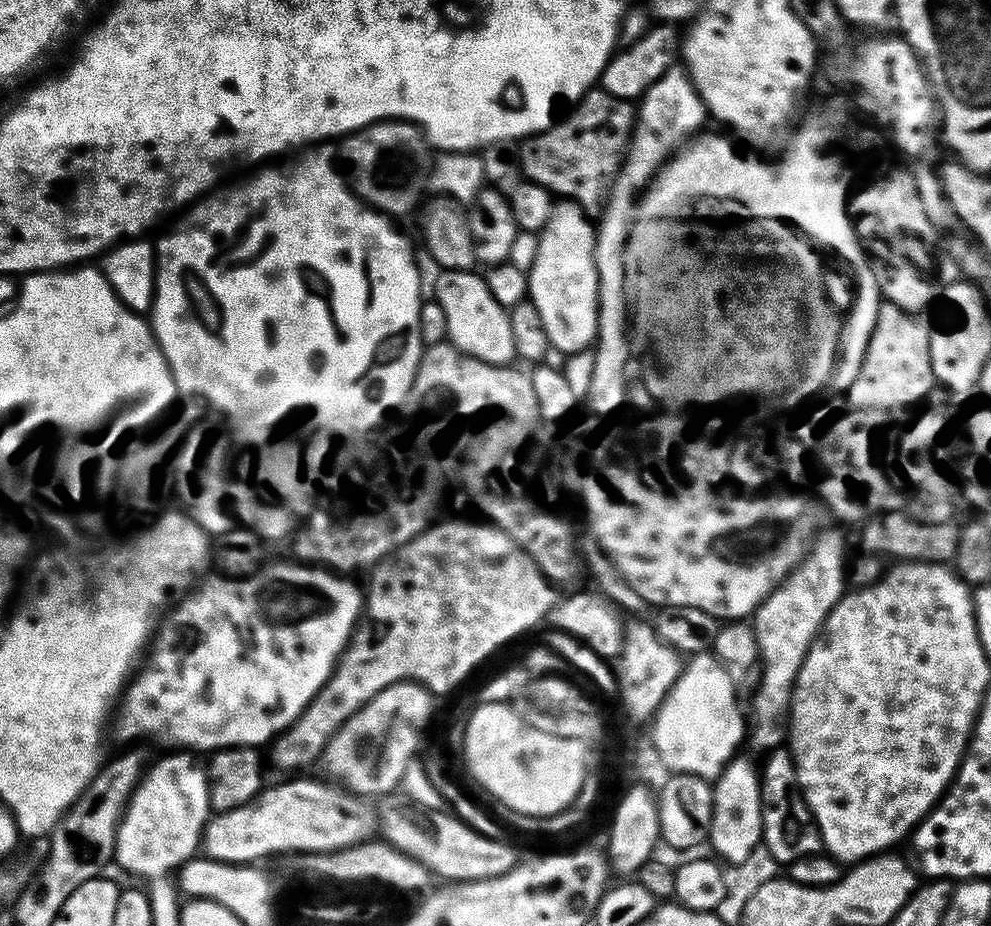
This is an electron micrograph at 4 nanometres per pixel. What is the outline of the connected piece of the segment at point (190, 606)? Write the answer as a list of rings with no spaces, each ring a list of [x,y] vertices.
[[[276,564],[272,569],[271,567],[267,569],[268,576],[253,574],[243,578],[233,578],[227,574],[220,574],[217,580],[205,579],[199,587],[189,591],[181,599],[185,600],[176,609],[173,607],[167,613],[169,616],[165,618],[164,625],[159,625],[160,633],[158,631],[155,633],[156,645],[153,646],[152,653],[148,656],[148,665],[144,669],[141,667],[124,688],[122,699],[118,704],[120,713],[116,716],[117,734],[124,740],[140,740],[143,736],[161,736],[164,740],[173,740],[177,744],[175,746],[177,749],[212,754],[222,748],[261,746],[260,744],[266,743],[267,740],[268,744],[275,741],[281,734],[287,733],[304,716],[309,705],[325,691],[330,677],[336,672],[341,657],[349,647],[348,639],[351,638],[352,631],[356,628],[356,619],[359,618],[360,611],[363,608],[365,611],[366,608],[359,586],[354,581],[347,580],[344,577],[347,575],[337,574],[324,566],[308,564]]]

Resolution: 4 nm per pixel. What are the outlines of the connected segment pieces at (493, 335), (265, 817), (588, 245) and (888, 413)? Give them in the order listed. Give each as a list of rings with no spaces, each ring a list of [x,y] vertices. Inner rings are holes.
[[[450,268],[439,273],[436,280],[434,299],[442,306],[442,314],[446,314],[447,339],[459,352],[478,358],[487,364],[513,363],[516,356],[514,333],[510,331],[508,309],[494,302],[494,294],[490,294],[488,281],[476,270]]]
[[[292,780],[280,786],[271,785],[248,810],[248,817],[244,816],[244,808],[211,817],[205,825],[203,851],[213,860],[248,864],[274,852],[328,852],[361,843],[371,837],[368,835],[373,826],[375,829],[375,817],[371,817],[369,808],[360,803],[363,801],[346,800],[347,793],[342,792],[316,780]]]
[[[564,198],[553,207],[552,217],[546,222],[546,226],[541,228],[538,235],[538,254],[534,258],[534,266],[526,273],[528,278],[527,299],[531,300],[532,305],[538,310],[538,318],[542,318],[542,330],[546,330],[546,338],[553,349],[560,352],[580,352],[584,347],[591,345],[596,339],[596,299],[598,298],[598,274],[594,266],[594,246],[596,245],[596,234],[593,221],[588,221],[589,213],[585,211],[575,200]]]
[[[881,303],[879,320],[867,337],[867,348],[860,358],[856,377],[848,388],[848,404],[851,411],[864,412],[867,427],[877,430],[883,424],[896,420],[907,408],[924,402],[927,392],[934,385],[930,362],[929,325],[924,325],[911,311],[904,311],[893,303]]]

